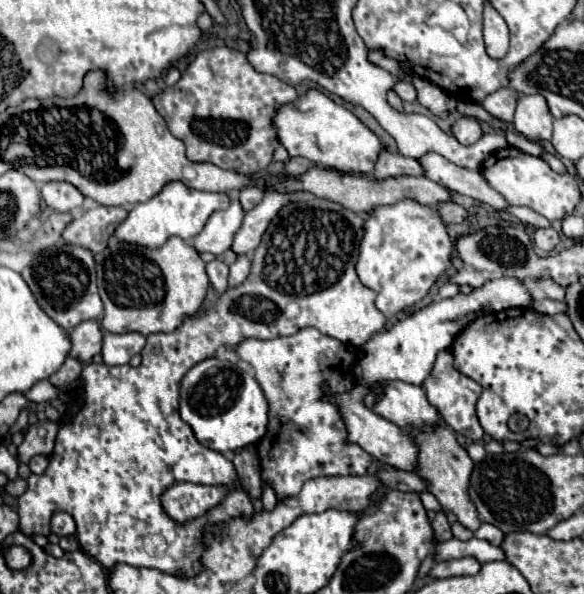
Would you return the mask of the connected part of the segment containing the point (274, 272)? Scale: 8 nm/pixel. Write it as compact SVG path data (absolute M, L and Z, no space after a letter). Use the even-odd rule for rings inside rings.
M307 195L297 203L289 203L279 211L279 215L265 231L263 241L253 255L251 275L239 287L229 287L225 293L221 293L217 301L201 313L185 317L173 333L149 335L147 345L141 351L143 359L139 367L109 367L101 361L85 365L81 371L81 409L73 417L59 423L59 433L55 439L55 449L49 455L47 471L41 475L31 473L27 479L27 491L17 499L19 531L27 537L47 537L51 533L51 521L47 519L51 519L51 515L57 511L65 511L77 523L77 539L81 549L107 569L113 569L117 563L127 563L131 567L151 567L177 577L199 575L203 571L201 557L205 545L201 541L205 527L227 523L237 517L249 521L253 517L253 505L239 485L233 463L225 459L225 455L201 445L195 439L191 427L179 417L179 383L193 365L215 357L219 347L237 349L237 345L249 337L275 339L293 335L303 327L315 327L327 337L361 347L375 333L383 331L386 318L376 308L376 293L355 279L355 259L359 257L361 237L363 219L335 201ZM291 301L299 305L299 315L293 321L285 317L285 307ZM177 481L227 483L227 487L233 487L233 491L209 515L195 519L195 523L177 525L165 515L161 507L161 493ZM157 539L165 543L165 549L157 547Z

